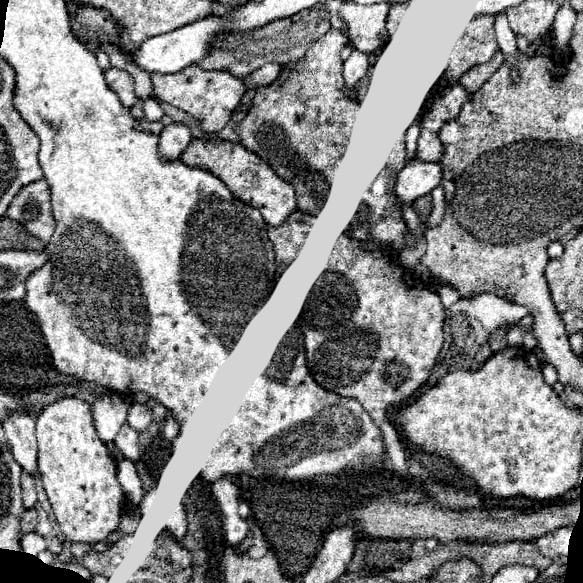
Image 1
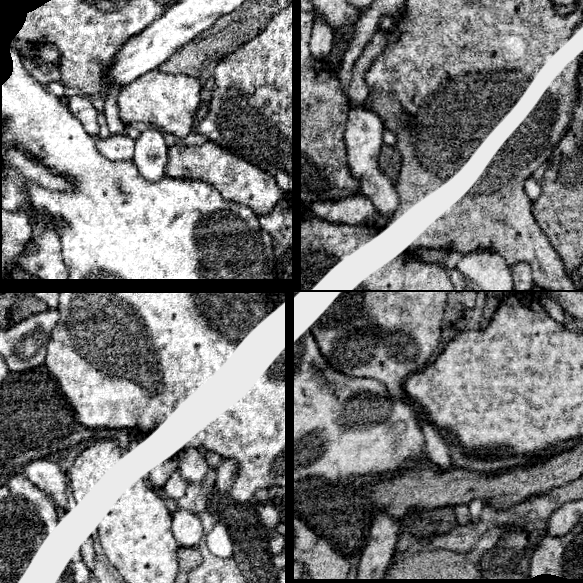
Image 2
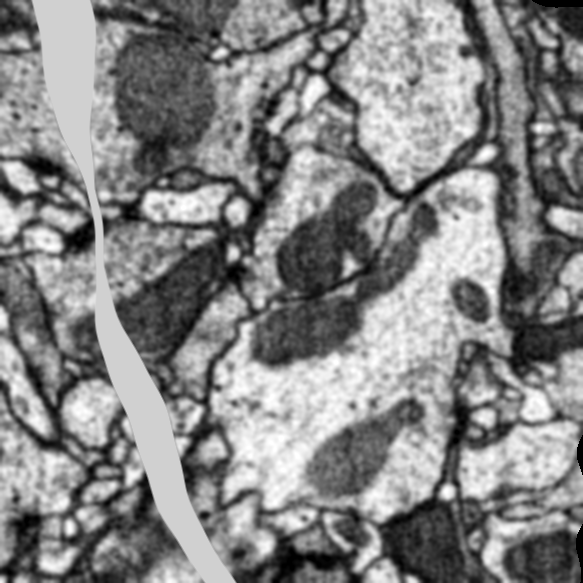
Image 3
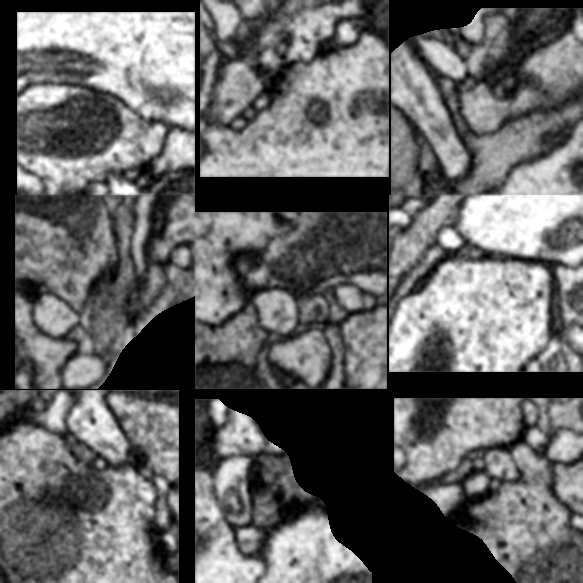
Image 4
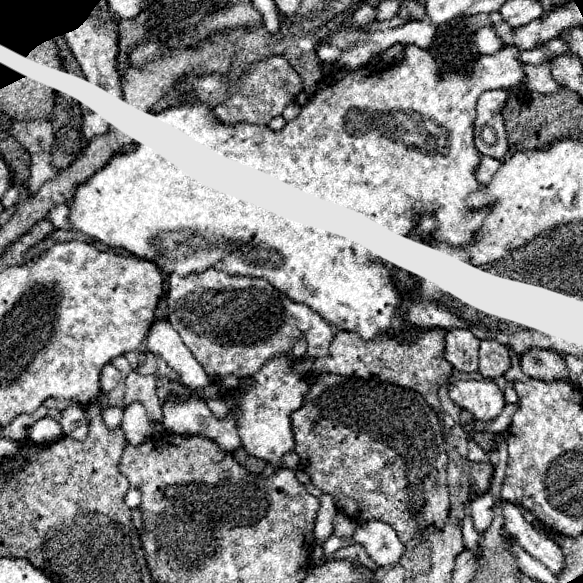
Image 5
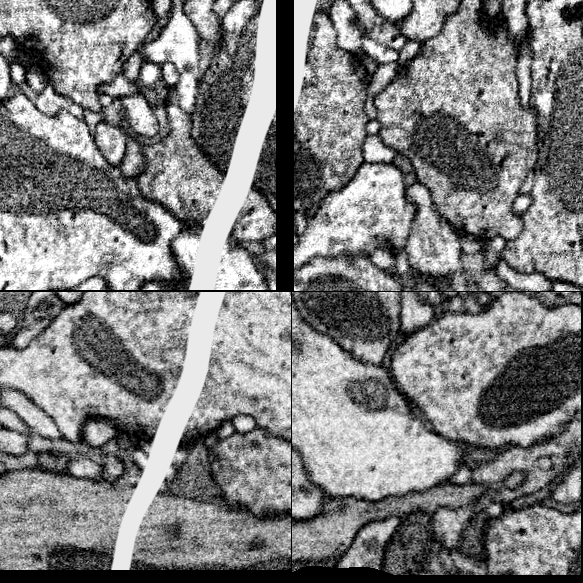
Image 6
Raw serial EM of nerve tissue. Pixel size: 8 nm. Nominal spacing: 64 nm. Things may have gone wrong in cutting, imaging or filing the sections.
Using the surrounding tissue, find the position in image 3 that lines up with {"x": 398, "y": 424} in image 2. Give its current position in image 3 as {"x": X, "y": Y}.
{"x": 441, "y": 198}

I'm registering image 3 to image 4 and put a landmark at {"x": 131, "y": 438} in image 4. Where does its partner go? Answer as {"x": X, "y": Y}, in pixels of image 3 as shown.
{"x": 157, "y": 224}

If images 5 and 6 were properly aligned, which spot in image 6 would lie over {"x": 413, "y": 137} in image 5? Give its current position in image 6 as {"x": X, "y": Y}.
{"x": 105, "y": 343}

